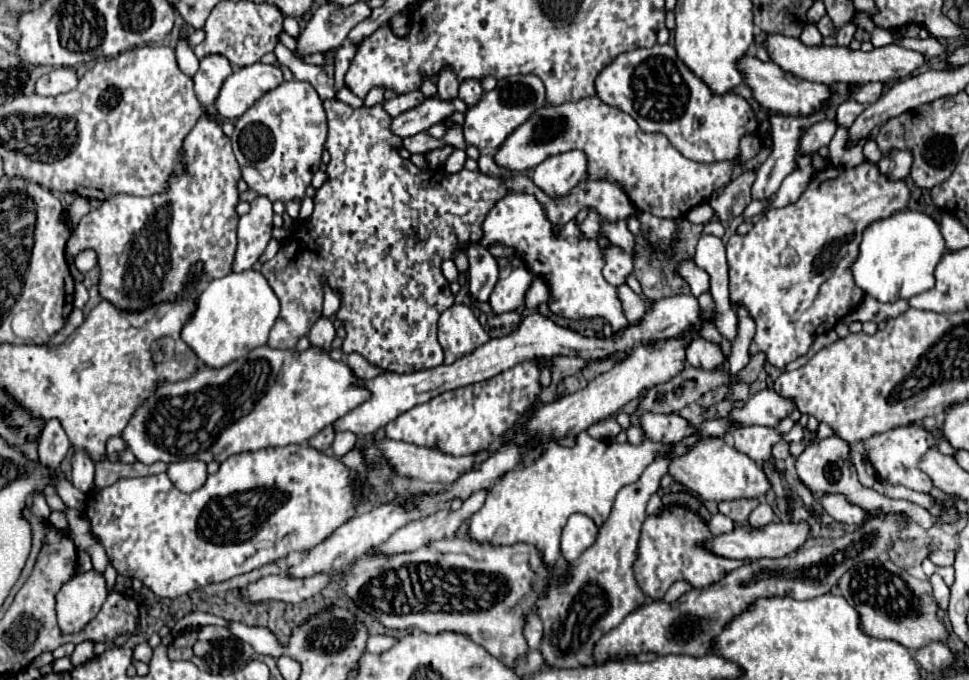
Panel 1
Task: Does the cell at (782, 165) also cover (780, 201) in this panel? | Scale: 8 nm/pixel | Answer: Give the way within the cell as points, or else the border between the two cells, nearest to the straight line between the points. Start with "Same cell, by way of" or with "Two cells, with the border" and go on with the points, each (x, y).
Two cells, with the border (772, 198), (777, 194), (783, 181), (791, 173), (797, 171), (798, 163), (796, 158), (799, 153)

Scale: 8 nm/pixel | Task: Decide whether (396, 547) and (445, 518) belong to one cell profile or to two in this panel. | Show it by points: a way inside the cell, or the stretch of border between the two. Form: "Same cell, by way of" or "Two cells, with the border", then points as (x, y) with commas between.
Same cell, by way of (421, 533)

